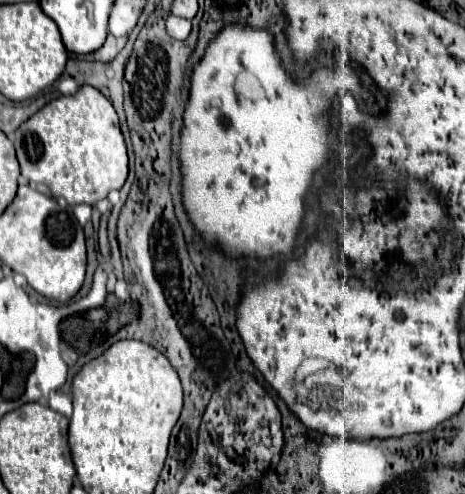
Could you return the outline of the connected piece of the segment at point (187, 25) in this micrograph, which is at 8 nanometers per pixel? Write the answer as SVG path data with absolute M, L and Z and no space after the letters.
M169 15L167 21L165 21L165 29L167 33L173 37L173 39L187 39L187 35L191 33L191 21L189 19L183 19L183 17L175 17L175 15Z

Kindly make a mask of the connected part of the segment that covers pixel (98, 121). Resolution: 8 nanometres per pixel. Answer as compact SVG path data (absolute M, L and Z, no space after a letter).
M81 85L75 95L61 95L39 109L33 117L17 127L13 145L21 165L21 175L29 181L47 185L53 197L63 197L69 205L95 205L99 199L105 199L111 189L121 189L129 173L127 147L119 129L117 113L107 97L103 97L103 93L91 85Z

